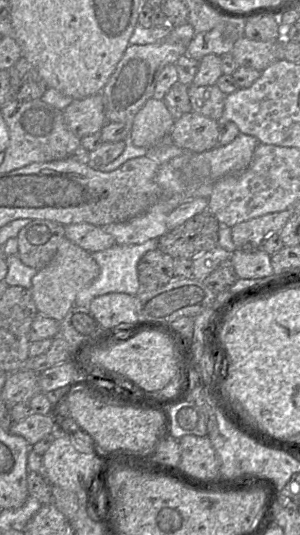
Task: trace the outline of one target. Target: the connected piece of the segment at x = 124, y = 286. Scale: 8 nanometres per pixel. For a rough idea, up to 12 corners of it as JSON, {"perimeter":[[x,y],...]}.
{"perimeter":[[158,239],[91,253],[99,276],[80,291],[75,305],[97,296],[141,290],[137,266]]}

